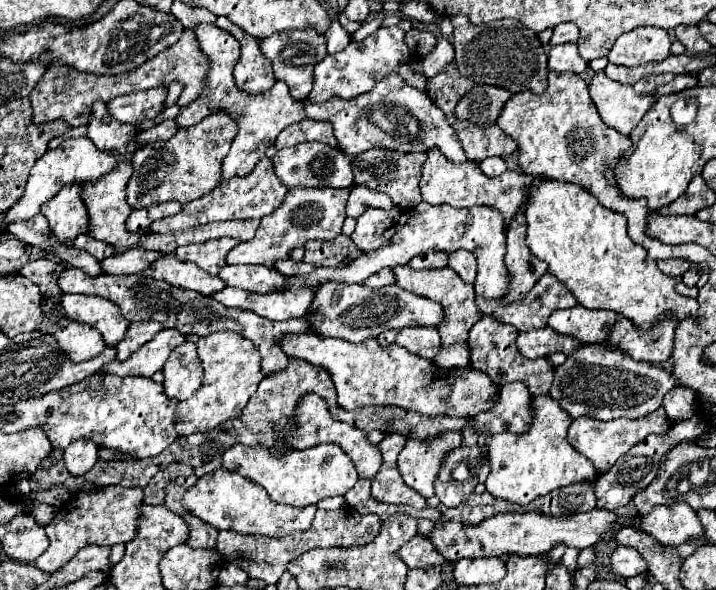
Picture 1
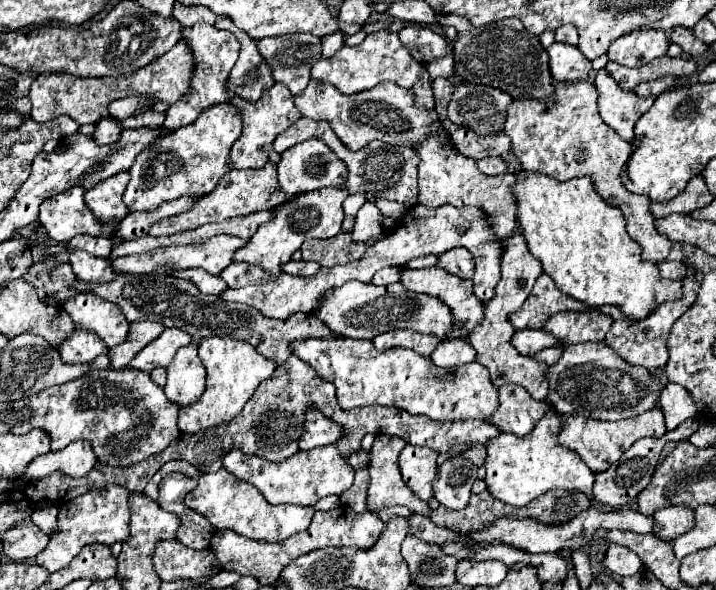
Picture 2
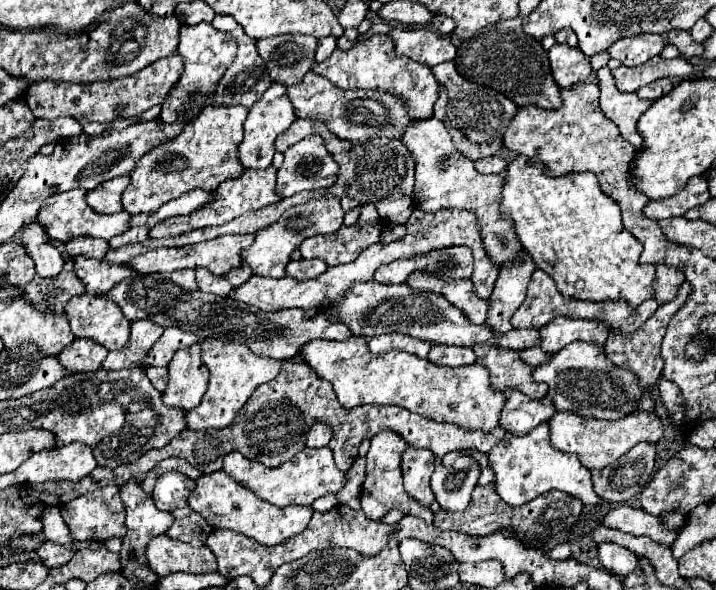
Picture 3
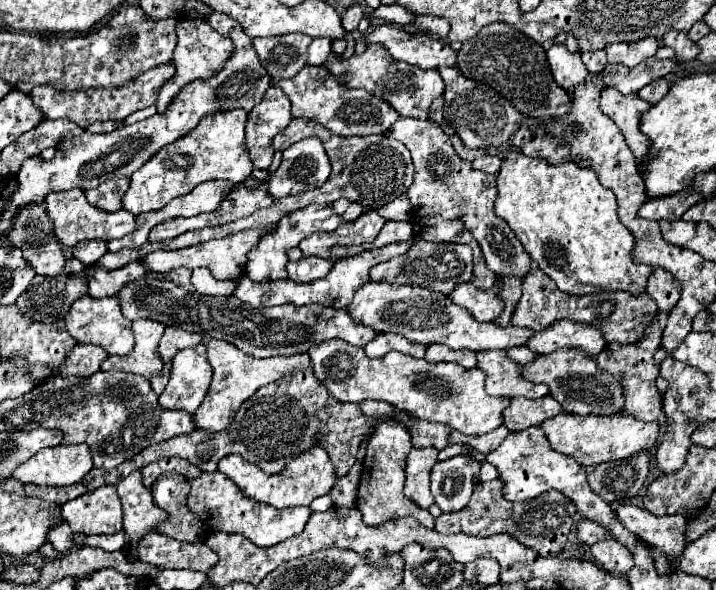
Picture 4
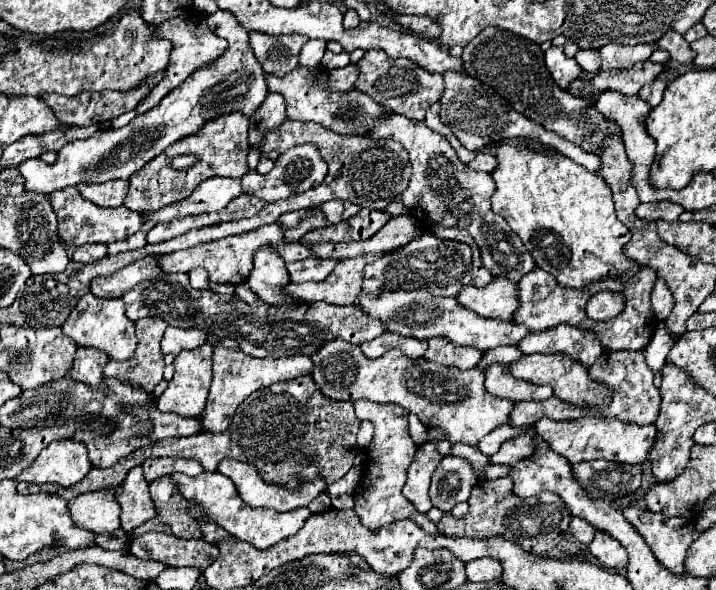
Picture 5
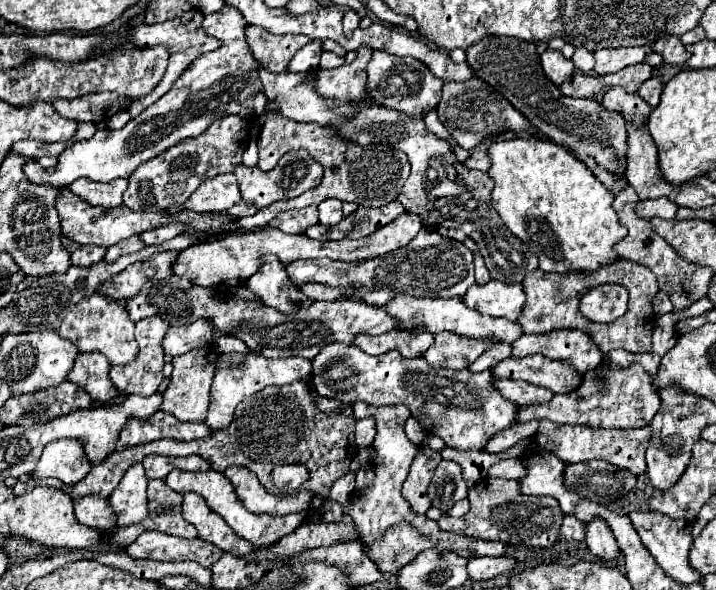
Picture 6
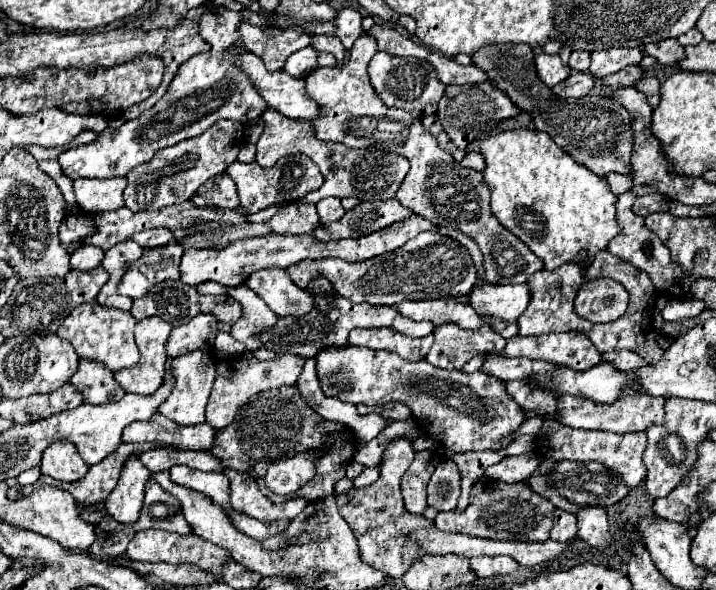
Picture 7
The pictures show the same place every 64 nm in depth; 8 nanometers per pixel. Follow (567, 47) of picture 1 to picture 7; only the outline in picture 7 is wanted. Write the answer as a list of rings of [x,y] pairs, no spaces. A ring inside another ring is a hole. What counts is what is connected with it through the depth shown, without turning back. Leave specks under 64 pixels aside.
[[[544,52],[536,56],[536,70],[542,82],[546,82],[546,86],[550,88],[566,80],[570,74],[570,66],[564,64],[558,54],[544,54]]]

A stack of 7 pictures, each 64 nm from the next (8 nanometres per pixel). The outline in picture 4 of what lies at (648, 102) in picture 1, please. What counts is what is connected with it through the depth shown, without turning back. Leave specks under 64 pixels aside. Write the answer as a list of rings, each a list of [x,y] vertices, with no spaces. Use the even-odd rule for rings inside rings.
[[[604,86],[600,96],[602,112],[616,122],[620,132],[624,134],[626,142],[630,144],[638,162],[644,162],[648,154],[648,138],[640,132],[640,118],[650,108],[646,100],[640,100],[636,94],[620,94],[614,88]]]

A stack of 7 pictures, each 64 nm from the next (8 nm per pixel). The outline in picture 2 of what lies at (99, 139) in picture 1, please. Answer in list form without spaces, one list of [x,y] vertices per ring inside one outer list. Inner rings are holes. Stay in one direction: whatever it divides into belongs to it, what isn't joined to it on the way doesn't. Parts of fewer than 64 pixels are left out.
[[[104,116],[104,118],[100,118],[100,120],[96,122],[96,130],[94,130],[92,138],[94,138],[94,142],[100,144],[100,146],[102,146],[102,144],[114,144],[114,142],[118,142],[122,130],[124,130],[124,128],[120,126],[118,120],[114,120],[114,118],[110,118],[110,116]]]

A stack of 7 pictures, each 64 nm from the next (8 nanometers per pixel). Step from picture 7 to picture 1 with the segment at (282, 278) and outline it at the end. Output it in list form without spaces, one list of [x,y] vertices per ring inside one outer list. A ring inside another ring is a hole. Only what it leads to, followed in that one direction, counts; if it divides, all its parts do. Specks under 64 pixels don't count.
[[[292,188],[288,190],[282,206],[274,210],[274,214],[260,220],[260,228],[250,242],[240,242],[234,246],[228,256],[226,264],[264,264],[274,266],[276,260],[290,258],[290,250],[296,246],[304,246],[306,240],[332,240],[340,234],[342,222],[346,218],[346,200],[350,190],[330,190],[330,188]]]

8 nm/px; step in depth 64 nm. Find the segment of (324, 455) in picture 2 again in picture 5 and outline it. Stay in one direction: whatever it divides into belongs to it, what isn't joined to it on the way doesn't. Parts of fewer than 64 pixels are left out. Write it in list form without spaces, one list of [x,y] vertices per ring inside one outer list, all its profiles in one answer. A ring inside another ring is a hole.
[[[234,458],[232,460],[222,460],[222,464],[218,464],[218,470],[220,470],[220,474],[230,476],[230,480],[236,484],[242,500],[248,506],[254,506],[254,508],[274,508],[276,512],[288,512],[288,510],[294,510],[294,508],[308,506],[316,496],[320,496],[322,492],[326,492],[324,478],[314,478],[308,484],[306,482],[300,482],[294,488],[286,488],[286,486],[274,484],[274,482],[264,482],[254,466],[248,466],[244,462],[240,462],[240,460],[234,460]]]

